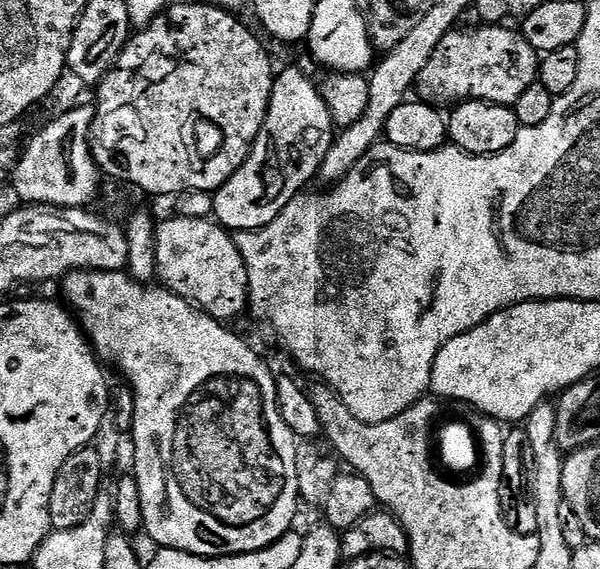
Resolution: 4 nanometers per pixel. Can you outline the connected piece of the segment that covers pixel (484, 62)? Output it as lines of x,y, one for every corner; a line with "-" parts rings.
480,25
477,31
460,31
453,29
438,41
438,49
434,49
434,57
430,57
430,65
422,69
416,78
414,88
419,102
428,103
431,107
447,108
449,105
465,103
467,99
481,99
487,103
513,106
532,83
537,82
541,56
534,50
519,30
511,31
508,25

